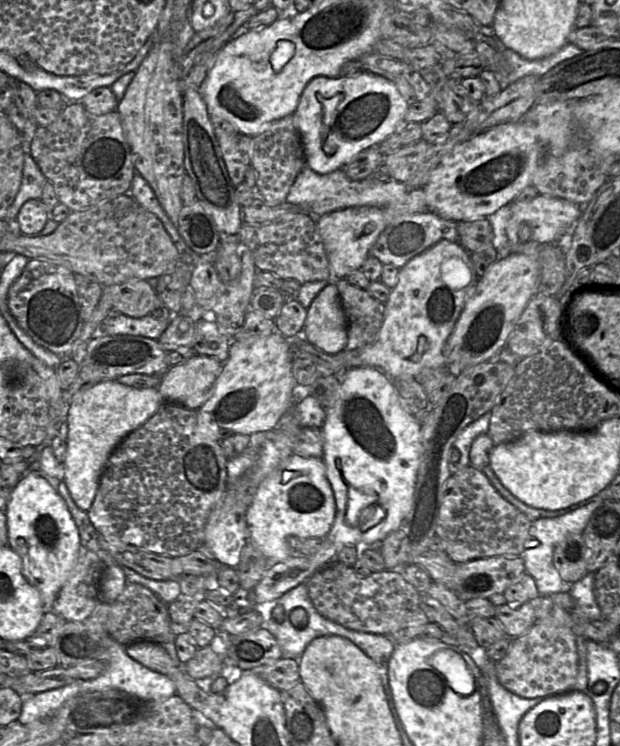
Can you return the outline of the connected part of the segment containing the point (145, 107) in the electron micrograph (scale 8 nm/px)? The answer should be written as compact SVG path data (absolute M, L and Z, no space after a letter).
M170 39L160 40L152 45L134 72L134 77L118 102L116 111L131 148L135 173L140 174L148 182L178 229L179 215L184 206L183 98Z

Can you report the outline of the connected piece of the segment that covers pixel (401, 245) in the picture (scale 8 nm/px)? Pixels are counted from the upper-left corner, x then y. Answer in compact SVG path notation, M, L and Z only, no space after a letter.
M430 211L404 215L396 218L385 228L370 249L370 255L379 259L383 265L392 264L401 269L413 257L442 240L458 242L457 222Z

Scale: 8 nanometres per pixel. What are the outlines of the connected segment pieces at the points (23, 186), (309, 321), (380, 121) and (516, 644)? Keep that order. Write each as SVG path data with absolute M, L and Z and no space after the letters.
M24 152L21 183L3 220L6 222L15 220L21 206L27 200L39 199L45 182L45 176L42 174L31 155Z
M327 284L307 308L303 335L313 346L336 355L344 350L347 339L347 318L336 284Z
M363 73L312 79L302 92L292 115L302 141L305 165L318 174L328 174L344 168L357 154L370 147L377 147L387 137L399 131L399 123L403 120L408 105L397 86L379 75Z
M537 620L524 634L512 638L507 654L495 664L502 686L523 698L548 697L572 688L578 673L576 636L572 628Z

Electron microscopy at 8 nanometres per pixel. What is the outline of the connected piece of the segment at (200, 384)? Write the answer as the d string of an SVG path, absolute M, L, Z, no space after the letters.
M196 354L170 367L161 376L157 389L165 402L197 410L210 397L222 367L218 359Z

